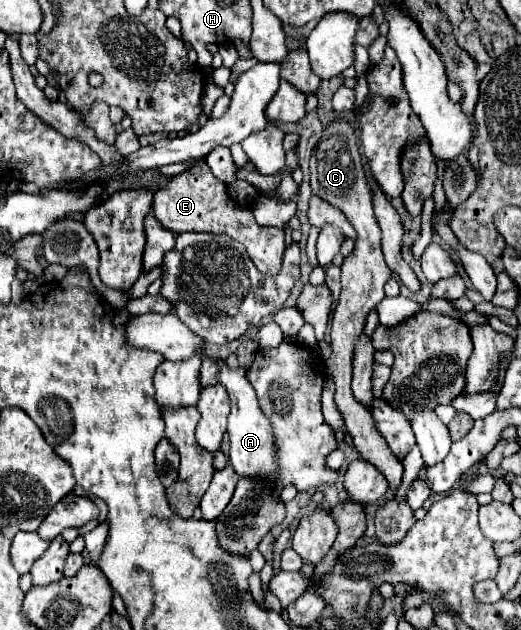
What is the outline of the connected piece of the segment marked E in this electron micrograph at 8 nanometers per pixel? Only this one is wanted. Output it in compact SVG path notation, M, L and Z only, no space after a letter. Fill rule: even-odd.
M200 164L200 166L186 170L184 174L172 176L162 188L156 190L152 210L154 210L156 220L164 228L170 228L174 234L182 234L182 232L226 234L244 244L248 256L252 258L260 274L276 276L280 272L284 250L286 250L284 230L272 228L272 226L260 226L254 220L252 208L242 206L236 200L232 200L232 196L228 194L228 186L212 176L208 164Z

